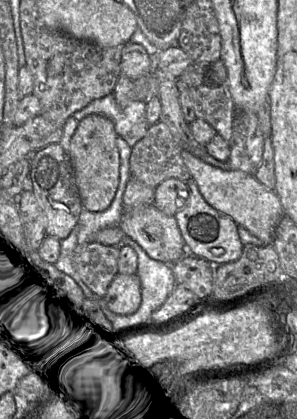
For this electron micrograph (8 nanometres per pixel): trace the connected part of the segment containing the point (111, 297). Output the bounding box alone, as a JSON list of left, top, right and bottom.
[102,274,141,317]

